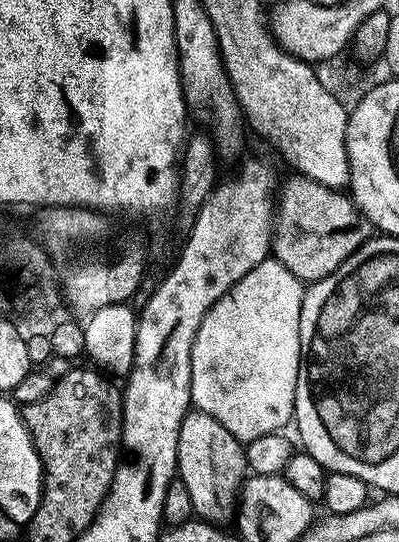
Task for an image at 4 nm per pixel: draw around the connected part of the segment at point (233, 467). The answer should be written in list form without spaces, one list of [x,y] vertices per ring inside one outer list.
[[[198,411],[186,414],[179,428],[179,463],[177,477],[184,481],[188,488],[189,498],[192,499],[194,516],[208,523],[223,523],[236,516],[235,504],[241,499],[241,490],[244,488],[245,478],[248,476],[247,451],[244,442],[235,437],[217,419]]]

